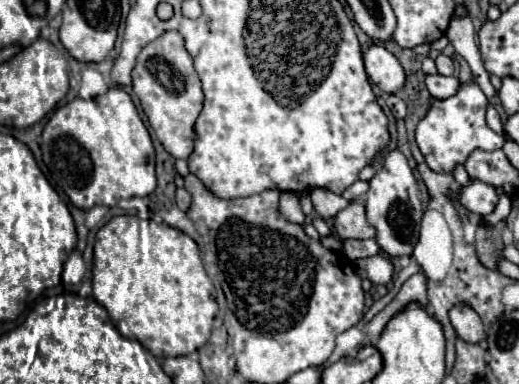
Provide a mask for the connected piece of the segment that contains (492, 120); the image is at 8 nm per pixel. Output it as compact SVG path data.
M489 105L487 107L487 125L495 131L495 133L499 133L499 135L503 135L503 127L501 127L501 117L499 117L499 113L495 111L495 107L493 105Z

